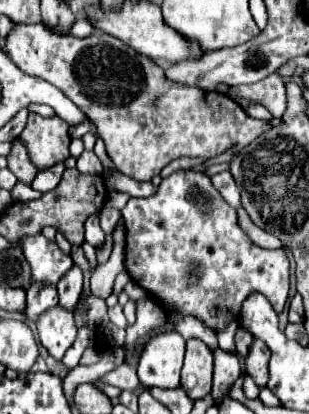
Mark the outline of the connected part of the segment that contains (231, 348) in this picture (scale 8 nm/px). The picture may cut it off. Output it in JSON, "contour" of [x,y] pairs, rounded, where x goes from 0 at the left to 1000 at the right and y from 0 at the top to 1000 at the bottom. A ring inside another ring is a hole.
{"contour":[[[748,780],[748,790],[735,790],[735,800],[715,800],[702,814],[709,814],[709,838],[735,853],[767,853],[761,843],[761,829],[754,829],[754,814],[761,814],[761,800],[767,800],[767,785]]]}

